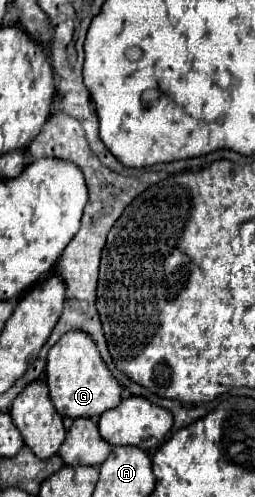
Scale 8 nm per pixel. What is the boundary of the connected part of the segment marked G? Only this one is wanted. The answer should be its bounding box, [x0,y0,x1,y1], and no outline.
[45,332,121,420]

